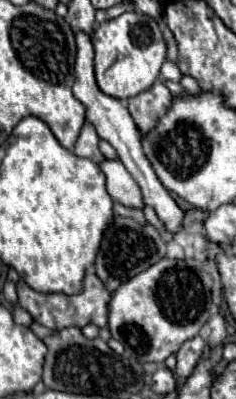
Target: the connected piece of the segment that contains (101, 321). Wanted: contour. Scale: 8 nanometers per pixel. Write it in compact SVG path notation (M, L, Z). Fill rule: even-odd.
M93 269L85 273L83 279L83 291L77 295L63 295L63 293L39 293L33 291L25 281L17 283L17 295L19 295L19 305L31 313L31 317L49 327L49 329L65 329L65 327L85 327L89 323L97 327L107 325L107 303L111 299L109 291L105 289L103 281L95 275Z

